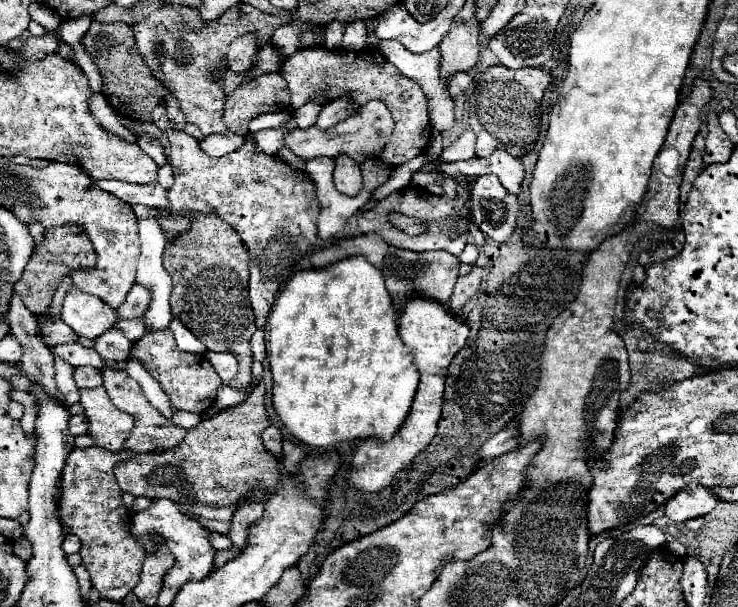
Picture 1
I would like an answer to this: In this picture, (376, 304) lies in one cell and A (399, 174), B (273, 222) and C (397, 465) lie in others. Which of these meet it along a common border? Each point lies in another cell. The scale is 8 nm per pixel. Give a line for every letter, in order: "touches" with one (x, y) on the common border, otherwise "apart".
A: apart
B: touches (275, 299)
C: touches (413, 396)

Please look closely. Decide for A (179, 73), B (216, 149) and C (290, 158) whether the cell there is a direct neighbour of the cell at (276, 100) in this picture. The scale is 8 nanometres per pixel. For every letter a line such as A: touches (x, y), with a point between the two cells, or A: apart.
A: touches (222, 114)
B: touches (236, 133)
C: apart

